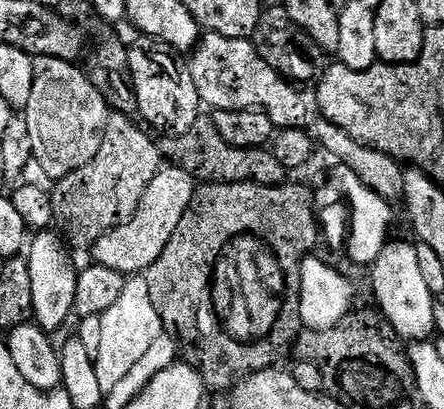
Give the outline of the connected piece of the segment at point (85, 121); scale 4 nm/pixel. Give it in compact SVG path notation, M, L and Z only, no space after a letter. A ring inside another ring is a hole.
M44 55L35 59L33 94L25 112L27 139L31 142L33 159L52 181L66 180L97 157L108 114L106 97L92 85L90 74L82 66Z

